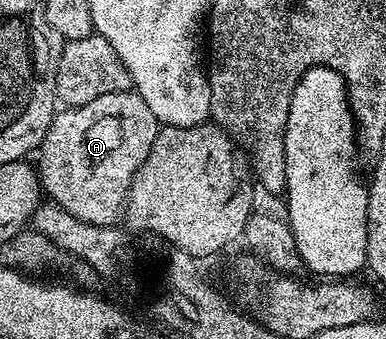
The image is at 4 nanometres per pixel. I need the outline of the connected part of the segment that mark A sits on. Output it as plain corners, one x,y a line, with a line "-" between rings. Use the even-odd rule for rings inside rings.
125,90
97,96
97,100
89,100
84,106
60,109
37,151
37,173
46,197
48,194
59,210
71,213
77,220
93,225
116,225
124,213
133,176
137,168
141,168
145,156
149,156
160,128
149,104
145,104
139,94

